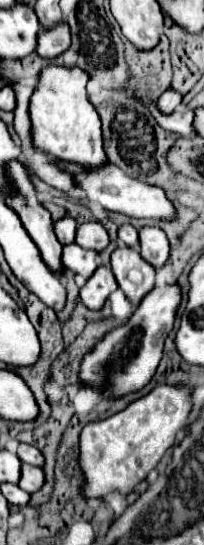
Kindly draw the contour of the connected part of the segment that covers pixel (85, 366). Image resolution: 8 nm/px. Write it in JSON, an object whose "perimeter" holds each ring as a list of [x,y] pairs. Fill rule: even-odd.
{"perimeter":[[[166,285],[164,289],[152,289],[142,303],[134,309],[130,319],[108,331],[102,341],[90,349],[80,361],[80,385],[100,389],[108,399],[122,399],[128,393],[144,389],[156,373],[156,367],[162,357],[162,345],[174,325],[174,315],[180,303],[178,285]],[[120,395],[120,397],[118,397]]]}

